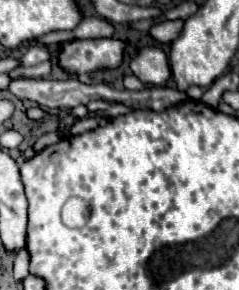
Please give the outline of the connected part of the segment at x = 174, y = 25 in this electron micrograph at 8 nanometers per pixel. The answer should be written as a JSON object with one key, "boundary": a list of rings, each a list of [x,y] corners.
{"boundary":[[[164,20],[160,24],[154,24],[148,30],[148,34],[160,44],[170,44],[180,36],[182,26],[184,26],[184,20]]]}

